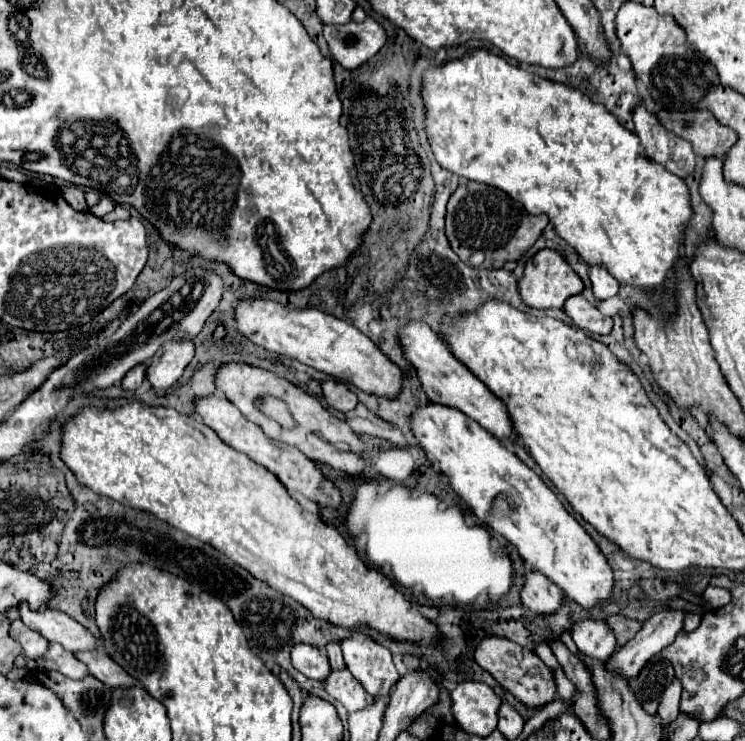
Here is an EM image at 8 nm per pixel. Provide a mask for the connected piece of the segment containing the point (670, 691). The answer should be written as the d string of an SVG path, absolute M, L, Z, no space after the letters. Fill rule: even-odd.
M674 679L674 683L666 689L660 705L658 705L658 717L662 717L666 723L672 723L678 717L678 703L680 703L680 681Z

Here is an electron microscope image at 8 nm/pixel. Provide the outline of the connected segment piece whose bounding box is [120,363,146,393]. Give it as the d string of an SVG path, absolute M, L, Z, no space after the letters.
M142 363L142 365L136 365L134 369L130 369L128 373L126 373L126 377L122 379L122 389L124 391L128 391L128 393L132 393L132 391L136 391L140 385L142 385L142 381L144 381L144 369L146 369L146 363Z

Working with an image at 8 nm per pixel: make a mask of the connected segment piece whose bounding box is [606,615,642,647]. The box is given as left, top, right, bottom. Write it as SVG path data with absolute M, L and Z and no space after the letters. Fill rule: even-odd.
M612 615L606 623L608 623L610 629L614 631L614 637L616 637L616 641L618 641L620 647L626 645L626 643L638 633L638 629L642 627L640 621L628 621L628 619L618 617L618 615Z

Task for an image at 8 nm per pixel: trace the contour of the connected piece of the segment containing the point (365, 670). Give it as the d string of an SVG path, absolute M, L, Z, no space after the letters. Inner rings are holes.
M354 633L342 641L342 653L348 671L372 697L390 697L394 683L400 681L400 673L386 647L380 647L364 633Z

